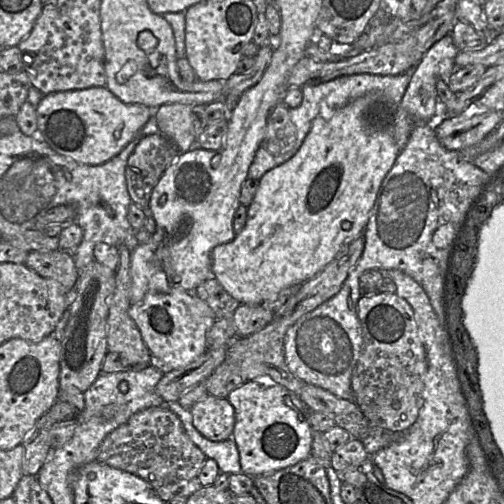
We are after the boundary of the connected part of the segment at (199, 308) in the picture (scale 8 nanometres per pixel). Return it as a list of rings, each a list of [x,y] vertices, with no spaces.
[[[175,290],[170,293],[164,293],[164,294],[147,294],[145,298],[138,304],[130,305],[128,309],[129,316],[133,319],[134,323],[136,324],[137,328],[139,329],[142,339],[146,346],[148,347],[150,353],[152,356],[158,358],[162,361],[162,363],[168,367],[168,372],[174,369],[179,369],[184,366],[187,366],[188,364],[192,363],[194,360],[196,360],[198,357],[203,355],[207,350],[207,333],[211,329],[212,325],[216,321],[215,315],[212,311],[212,309],[205,303],[202,299],[197,297],[195,290],[192,290],[190,293],[186,290]]]

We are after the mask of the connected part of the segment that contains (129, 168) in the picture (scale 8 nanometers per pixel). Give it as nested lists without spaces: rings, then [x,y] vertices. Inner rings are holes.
[[[161,132],[145,136],[137,144],[125,169],[132,203],[148,213],[154,187],[179,154],[176,144]]]

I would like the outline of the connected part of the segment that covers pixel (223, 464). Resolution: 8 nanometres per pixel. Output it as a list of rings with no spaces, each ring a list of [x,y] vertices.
[[[164,402],[160,406],[167,408],[179,417],[191,441],[204,453],[206,458],[216,461],[221,472],[229,475],[242,472],[239,452],[233,438],[218,442],[211,441],[195,429],[190,410],[183,408],[178,402]]]

